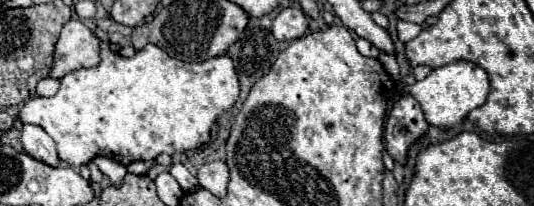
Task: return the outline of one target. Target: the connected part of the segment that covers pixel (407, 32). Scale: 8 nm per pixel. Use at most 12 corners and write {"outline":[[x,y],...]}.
{"outline":[[409,21],[397,23],[397,33],[403,43],[421,33],[421,25]]}

